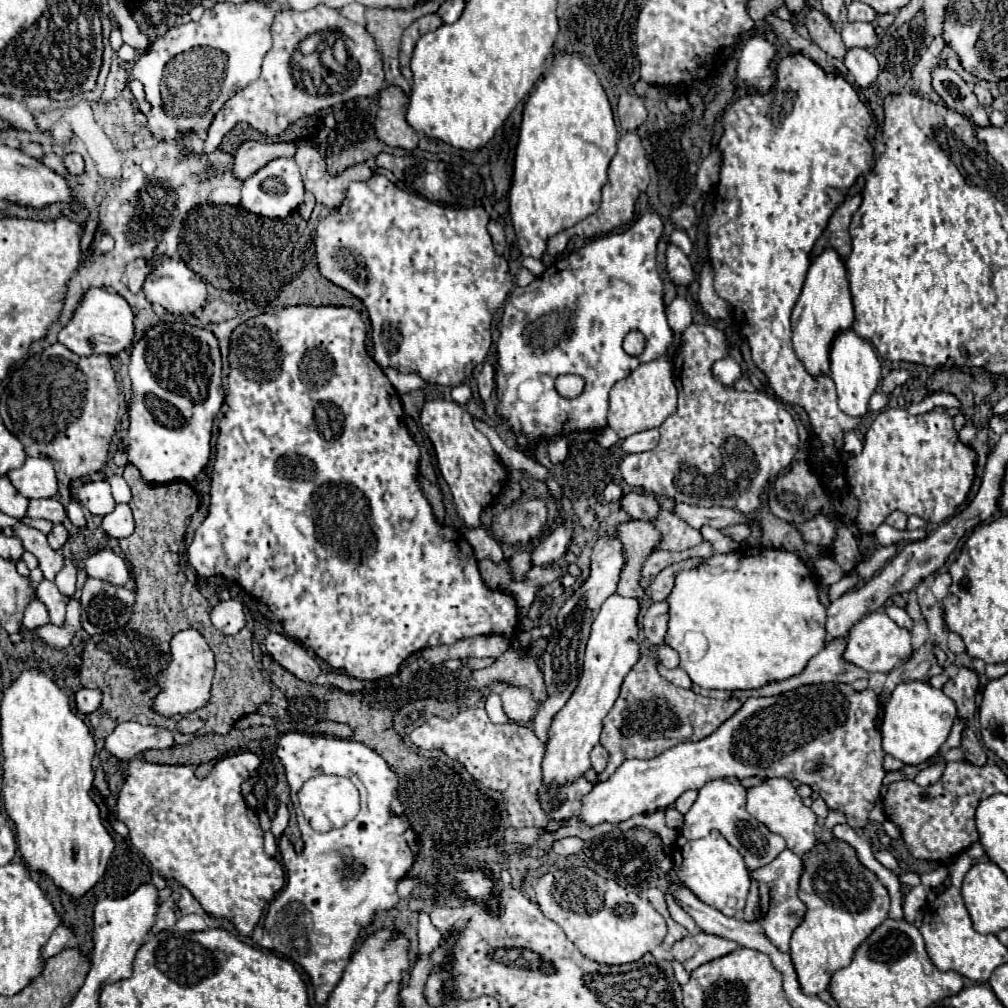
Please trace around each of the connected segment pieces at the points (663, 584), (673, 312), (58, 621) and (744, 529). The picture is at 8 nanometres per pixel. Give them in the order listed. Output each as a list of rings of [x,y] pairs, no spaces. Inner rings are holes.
[[[695,558],[695,560],[685,560],[685,562],[679,562],[679,564],[671,564],[667,566],[665,570],[661,570],[651,586],[649,586],[649,596],[653,602],[659,602],[659,600],[665,600],[669,596],[669,592],[673,590],[673,584],[675,584],[675,578],[677,578],[677,572],[683,572],[683,570],[689,570],[689,568],[695,568],[699,566],[703,560],[701,558]]]
[[[675,298],[669,306],[667,306],[667,318],[669,318],[669,326],[675,334],[681,334],[693,320],[691,314],[691,306],[685,298]]]
[[[43,579],[37,586],[37,596],[49,608],[51,622],[55,626],[63,626],[65,624],[65,598],[59,594],[57,586],[52,581]],[[43,584],[45,584],[45,592],[43,592]]]
[[[737,524],[737,526],[727,526],[727,528],[723,528],[721,532],[723,532],[725,536],[729,536],[729,538],[737,540],[737,542],[743,542],[743,540],[747,540],[747,536],[751,534],[751,528],[749,528],[749,526],[743,526],[743,524]]]

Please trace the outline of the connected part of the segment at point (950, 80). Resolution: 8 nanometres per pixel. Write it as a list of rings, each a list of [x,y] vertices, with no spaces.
[[[937,66],[931,78],[933,78],[931,80],[933,90],[943,98],[947,108],[967,116],[969,122],[975,126],[989,126],[987,110],[977,102],[977,98],[973,96],[973,90],[957,72],[951,72],[945,66]]]

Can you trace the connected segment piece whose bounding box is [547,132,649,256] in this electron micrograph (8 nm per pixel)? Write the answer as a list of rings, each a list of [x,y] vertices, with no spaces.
[[[627,132],[619,142],[617,142],[617,154],[613,156],[611,160],[611,166],[609,166],[609,180],[607,184],[603,186],[603,200],[601,200],[601,208],[595,212],[595,216],[587,216],[585,220],[577,222],[575,226],[571,228],[565,228],[561,230],[559,234],[555,234],[553,238],[549,238],[547,242],[547,252],[551,256],[557,256],[565,250],[567,242],[579,234],[579,236],[587,236],[587,238],[593,238],[593,236],[599,236],[599,234],[605,234],[613,228],[619,228],[623,224],[627,224],[631,218],[633,218],[633,210],[635,210],[635,200],[637,196],[647,188],[649,184],[649,170],[647,170],[647,156],[645,156],[645,146],[641,142],[641,138],[635,134],[635,132]]]

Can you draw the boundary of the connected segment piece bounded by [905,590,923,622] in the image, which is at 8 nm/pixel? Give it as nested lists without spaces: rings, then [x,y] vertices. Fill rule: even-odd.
[[[911,590],[911,592],[905,594],[905,596],[907,596],[907,606],[905,606],[907,614],[909,614],[911,618],[923,622],[923,616],[921,616],[921,612],[919,612],[919,604],[917,604],[917,594],[915,594],[915,590]]]

